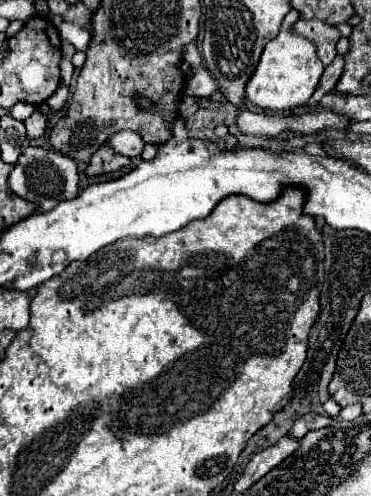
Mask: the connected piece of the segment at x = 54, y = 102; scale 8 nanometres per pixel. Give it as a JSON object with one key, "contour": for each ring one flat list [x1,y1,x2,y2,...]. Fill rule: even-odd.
{"contour":[[60,84,60,88,46,100,46,104,48,104,52,110,60,110,60,108,66,104,66,98,68,98,68,86]]}

